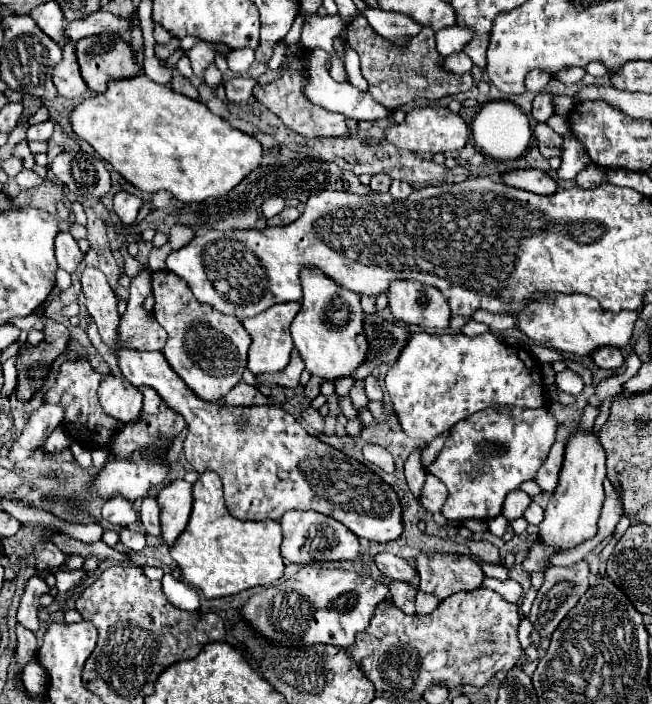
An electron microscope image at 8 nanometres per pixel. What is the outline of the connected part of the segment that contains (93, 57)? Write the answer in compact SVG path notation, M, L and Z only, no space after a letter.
M101 33L93 37L83 37L77 41L77 61L81 65L81 75L87 83L87 87L95 93L103 93L107 89L107 83L113 79L129 79L139 75L143 69L137 63L137 55L131 49L131 43L125 41L121 35L113 33Z

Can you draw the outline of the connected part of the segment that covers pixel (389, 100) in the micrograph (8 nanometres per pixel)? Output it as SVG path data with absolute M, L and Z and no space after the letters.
M359 15L347 27L346 37L353 49L357 51L361 59L361 75L369 83L369 93L373 99L377 99L381 105L385 105L389 111L399 109L401 105L415 101L415 99L441 99L447 95L457 95L463 91L469 91L473 87L473 75L471 73L449 73L443 67L443 57L435 49L435 31L433 29L421 29L419 35L413 35L407 39L407 45L399 47L381 37L373 31L373 27L367 23L367 19Z

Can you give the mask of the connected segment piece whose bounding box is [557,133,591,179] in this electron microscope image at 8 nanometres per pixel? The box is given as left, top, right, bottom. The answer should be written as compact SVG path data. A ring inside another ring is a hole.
M567 133L563 139L565 139L565 143L563 143L563 155L561 155L563 163L557 169L557 179L575 179L575 175L585 165L589 165L591 159L587 157L583 145L571 133Z

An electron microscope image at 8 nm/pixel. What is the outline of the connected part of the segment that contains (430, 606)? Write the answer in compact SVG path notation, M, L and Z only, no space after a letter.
M419 591L417 597L415 597L415 609L417 609L417 615L429 615L429 613L433 613L433 611L437 609L439 603L441 603L441 601L439 601L437 597Z

